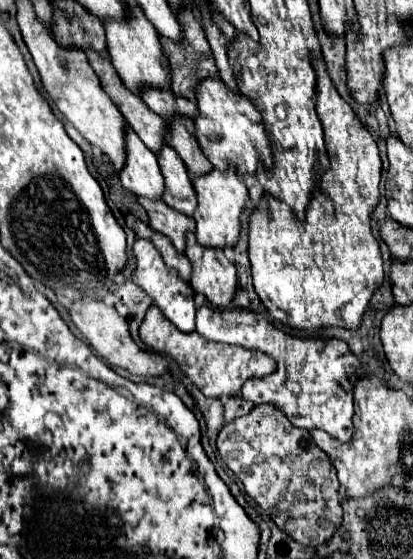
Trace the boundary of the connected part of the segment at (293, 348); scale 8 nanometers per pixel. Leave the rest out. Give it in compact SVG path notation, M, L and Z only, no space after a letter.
M201 307L197 309L197 333L209 341L219 341L219 343L229 343L229 345L243 345L245 349L253 349L253 351L261 351L269 357L275 359L277 369L275 373L267 375L265 379L253 379L247 381L241 389L243 399L259 405L259 403L275 403L285 417L293 423L293 425L301 425L305 427L305 423L315 421L317 429L323 429L325 433L329 433L333 439L337 439L339 443L347 443L353 435L353 387L357 383L357 379L361 377L361 365L357 361L357 357L349 351L345 341L321 341L321 339L297 339L297 337L289 337L283 331L275 329L273 325L269 325L265 321L263 315L253 313L253 323L241 323L241 325L227 325L223 321L221 311L213 309L213 307Z

